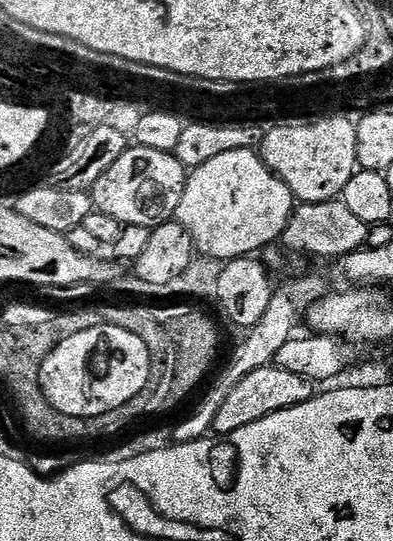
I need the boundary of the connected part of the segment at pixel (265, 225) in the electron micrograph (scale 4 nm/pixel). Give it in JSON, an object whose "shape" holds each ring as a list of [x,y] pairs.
{"shape":[[[255,149],[235,150],[222,152],[222,156],[214,156],[214,160],[206,160],[206,164],[188,174],[175,221],[182,223],[186,232],[190,232],[201,255],[231,260],[255,255],[255,250],[270,245],[275,238],[277,241],[283,235],[293,209],[294,199],[290,188],[264,163],[259,153]]]}

